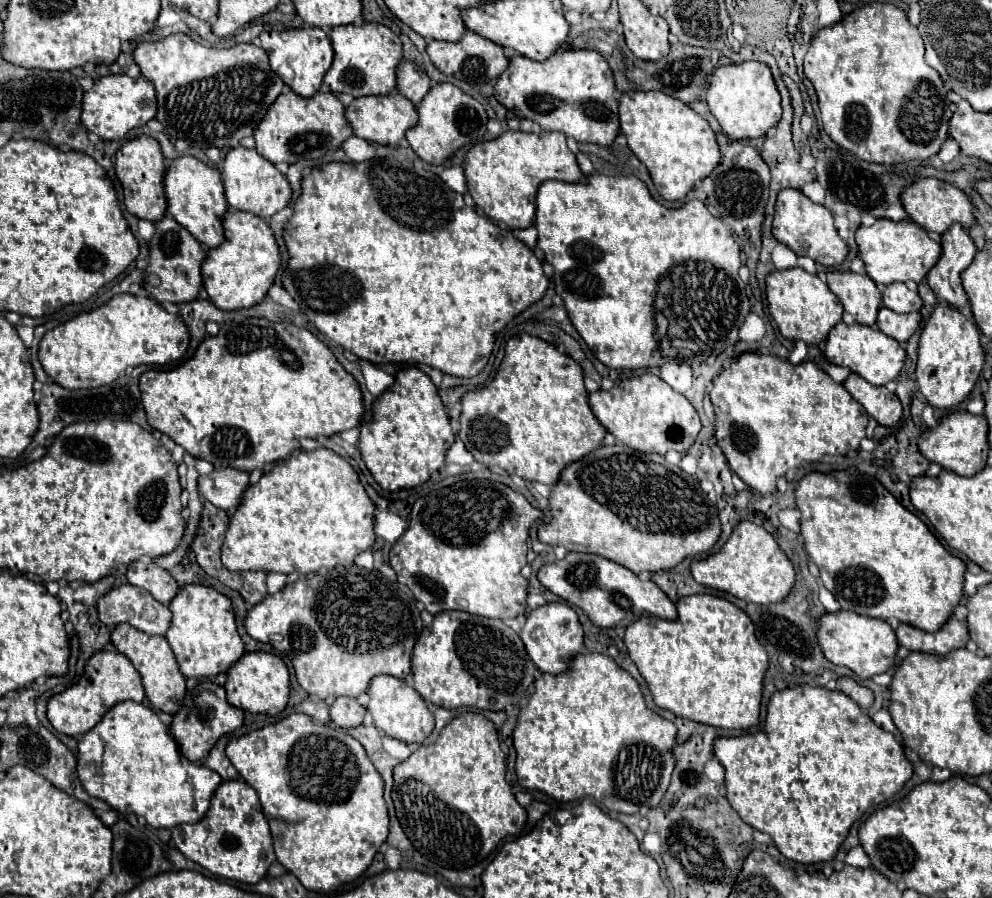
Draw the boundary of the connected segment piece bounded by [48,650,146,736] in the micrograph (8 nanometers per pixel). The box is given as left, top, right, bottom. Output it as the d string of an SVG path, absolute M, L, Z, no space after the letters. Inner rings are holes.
M100 650L88 660L86 672L78 684L50 698L48 720L62 734L82 736L88 730L92 730L114 704L122 700L134 700L134 702L146 700L146 692L142 688L142 676L124 654L114 650Z

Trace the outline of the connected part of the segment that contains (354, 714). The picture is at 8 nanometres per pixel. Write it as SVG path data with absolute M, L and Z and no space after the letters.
M340 696L330 706L330 718L340 728L358 728L364 722L366 708L360 706L354 698Z

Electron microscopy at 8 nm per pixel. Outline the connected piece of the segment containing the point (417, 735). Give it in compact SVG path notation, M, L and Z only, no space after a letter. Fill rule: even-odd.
M376 676L370 682L368 696L370 696L368 712L374 718L374 726L380 728L384 734L402 742L416 742L416 744L422 744L432 734L434 716L428 710L426 702L420 698L420 694L414 688L410 688L406 680L392 676Z

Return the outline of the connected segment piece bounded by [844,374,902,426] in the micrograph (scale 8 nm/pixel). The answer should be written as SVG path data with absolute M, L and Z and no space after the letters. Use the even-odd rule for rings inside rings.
M850 374L848 380L844 382L844 388L866 408L866 412L868 412L878 424L882 424L882 426L894 426L894 424L898 424L898 420L902 418L902 404L900 404L900 400L898 400L898 396L896 396L896 394L890 394L884 386L872 386L872 384L868 384L864 378L860 378L860 376L856 376L856 374Z

